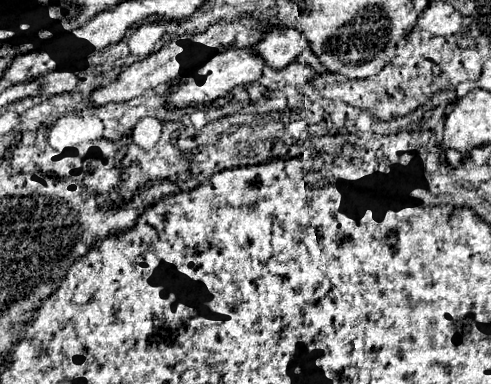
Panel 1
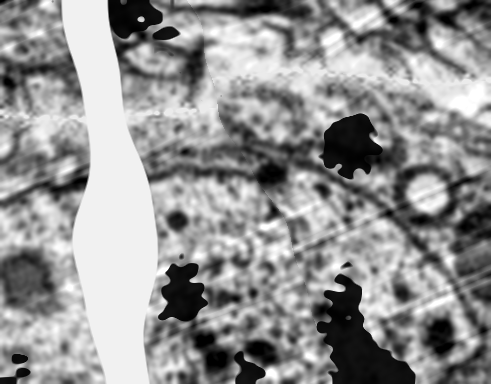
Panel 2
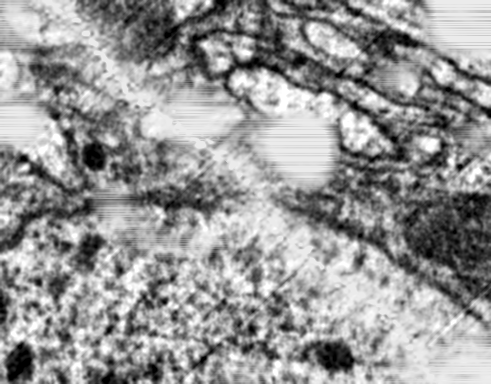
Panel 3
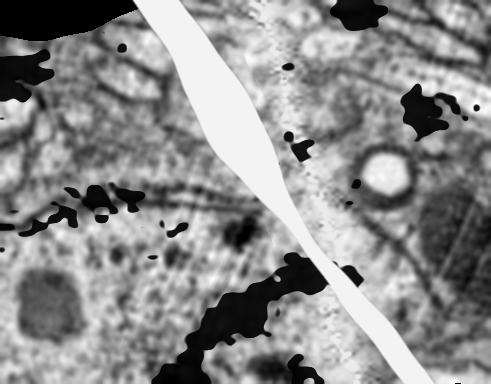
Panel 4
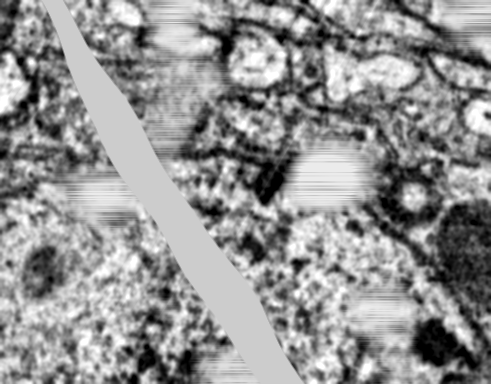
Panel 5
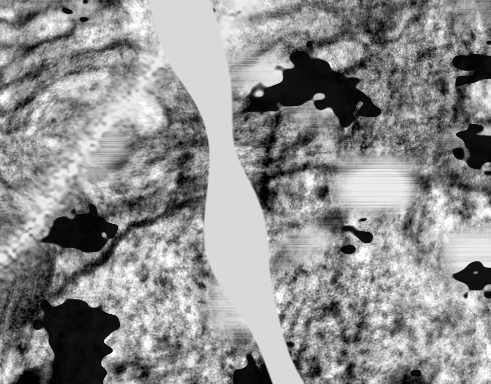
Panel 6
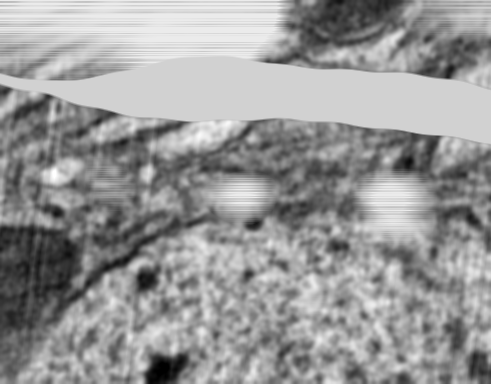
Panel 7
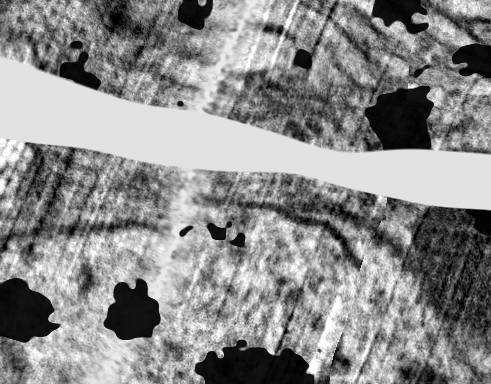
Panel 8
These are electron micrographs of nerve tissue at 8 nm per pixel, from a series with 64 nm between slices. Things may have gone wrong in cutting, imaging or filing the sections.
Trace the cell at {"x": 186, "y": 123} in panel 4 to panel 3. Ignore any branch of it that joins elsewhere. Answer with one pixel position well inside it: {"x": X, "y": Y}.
{"x": 267, "y": 90}

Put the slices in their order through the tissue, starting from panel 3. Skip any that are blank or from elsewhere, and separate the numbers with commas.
3, 7, 1, 8, 6, 5, 2, 4

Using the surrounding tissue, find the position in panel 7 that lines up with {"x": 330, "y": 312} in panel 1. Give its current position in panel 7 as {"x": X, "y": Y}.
{"x": 331, "y": 336}

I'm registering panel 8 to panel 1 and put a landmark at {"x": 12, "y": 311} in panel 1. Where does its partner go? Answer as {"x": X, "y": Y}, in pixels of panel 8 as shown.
{"x": 481, "y": 334}

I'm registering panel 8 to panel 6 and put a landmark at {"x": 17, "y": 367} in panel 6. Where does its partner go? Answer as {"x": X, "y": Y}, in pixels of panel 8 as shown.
{"x": 435, "y": 358}

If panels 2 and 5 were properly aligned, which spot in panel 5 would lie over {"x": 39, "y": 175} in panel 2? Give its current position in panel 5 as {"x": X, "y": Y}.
{"x": 36, "y": 167}

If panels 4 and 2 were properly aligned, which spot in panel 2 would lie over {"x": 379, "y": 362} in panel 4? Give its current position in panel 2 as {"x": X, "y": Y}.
{"x": 440, "y": 367}

